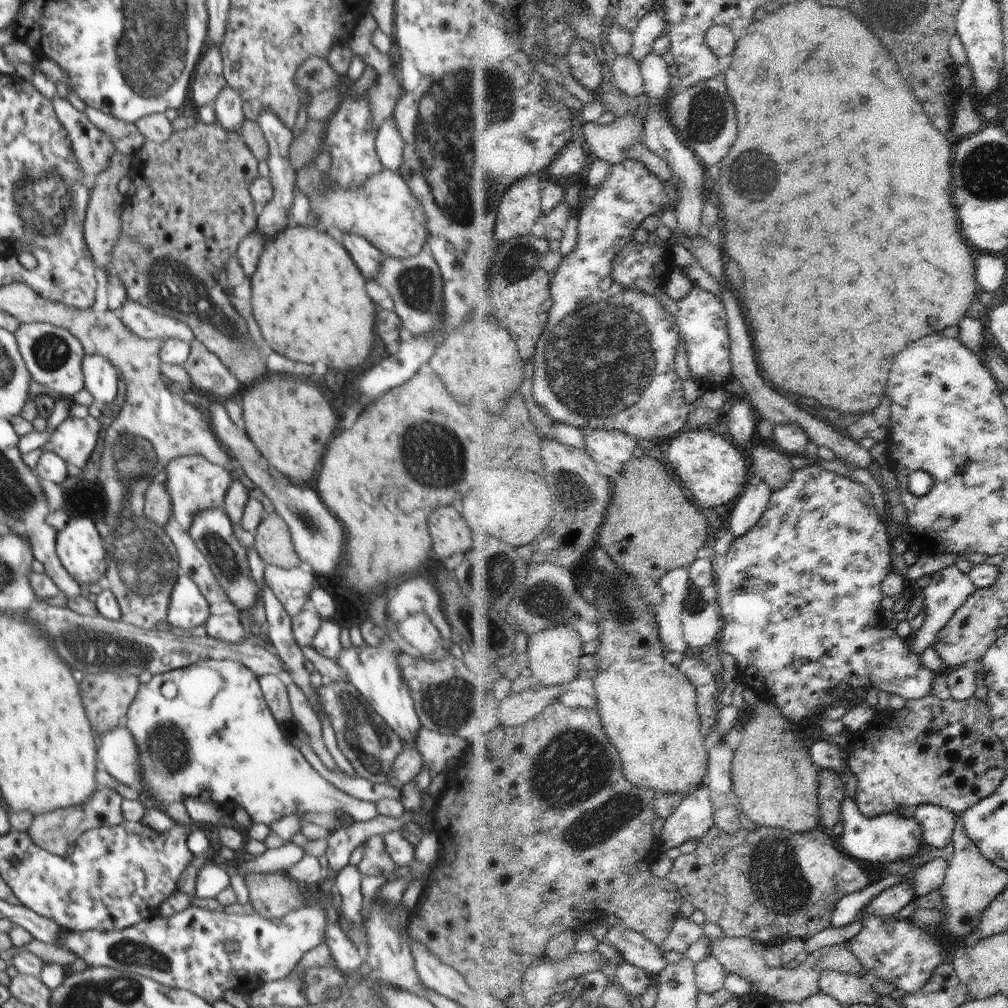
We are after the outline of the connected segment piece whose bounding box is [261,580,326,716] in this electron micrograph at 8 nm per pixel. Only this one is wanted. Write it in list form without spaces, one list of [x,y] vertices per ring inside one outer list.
[[[266,580],[262,586],[261,600],[264,604],[266,614],[266,630],[273,650],[282,661],[284,670],[290,674],[294,684],[298,686],[306,696],[310,707],[319,716],[324,712],[324,705],[318,690],[311,684],[311,674],[305,667],[306,656],[293,635],[292,618],[282,606],[282,602],[276,598],[272,588],[268,588]]]

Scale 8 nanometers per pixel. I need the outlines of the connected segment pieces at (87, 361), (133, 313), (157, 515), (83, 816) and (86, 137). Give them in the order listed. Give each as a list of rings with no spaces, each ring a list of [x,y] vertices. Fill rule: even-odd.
[[[85,354],[82,359],[84,388],[101,407],[109,405],[118,394],[119,373],[110,360],[100,354]]]
[[[132,299],[126,300],[124,305],[115,310],[115,314],[119,316],[126,328],[142,339],[166,338],[178,339],[182,342],[192,342],[196,339],[193,330],[186,323],[158,314]]]
[[[158,477],[144,494],[144,516],[166,529],[171,515],[171,496],[164,490],[164,481]]]
[[[98,786],[93,796],[85,804],[76,807],[56,809],[51,813],[40,814],[34,817],[32,826],[28,828],[28,836],[40,848],[58,856],[70,856],[74,852],[76,841],[84,832],[93,828],[114,826],[122,824],[124,817],[121,811],[121,794],[108,786]]]
[[[56,95],[52,98],[54,112],[60,124],[66,129],[76,154],[78,166],[84,172],[84,184],[92,191],[96,185],[97,174],[108,170],[112,154],[116,150],[112,138],[96,128],[85,112],[74,108],[68,100]]]

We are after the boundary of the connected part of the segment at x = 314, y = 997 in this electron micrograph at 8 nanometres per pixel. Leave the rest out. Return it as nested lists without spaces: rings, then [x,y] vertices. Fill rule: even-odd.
[[[311,968],[304,972],[306,982],[302,988],[304,998],[308,998],[310,1005],[316,1005],[326,1000],[330,988],[342,988],[344,977],[339,970],[334,968]]]

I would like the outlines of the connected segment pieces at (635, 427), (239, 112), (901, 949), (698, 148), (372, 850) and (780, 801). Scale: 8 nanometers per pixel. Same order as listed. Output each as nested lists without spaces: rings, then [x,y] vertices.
[[[636,159],[624,160],[620,164],[614,166],[612,176],[597,187],[598,191],[591,201],[579,212],[579,240],[574,250],[566,255],[562,266],[558,268],[558,274],[554,274],[552,292],[554,299],[553,310],[550,312],[550,320],[545,330],[545,335],[541,338],[541,342],[537,346],[537,355],[535,356],[535,372],[533,377],[533,395],[538,404],[549,412],[558,420],[558,422],[568,423],[576,427],[581,427],[584,430],[622,430],[635,436],[646,440],[655,440],[660,438],[675,437],[677,432],[689,423],[690,414],[694,408],[689,404],[686,398],[685,382],[678,374],[678,366],[676,366],[676,356],[678,356],[678,346],[680,346],[681,325],[678,324],[677,317],[670,313],[665,305],[658,300],[657,296],[638,290],[638,288],[626,288],[624,284],[620,284],[614,278],[614,264],[617,263],[620,254],[624,252],[624,248],[628,244],[634,242],[634,234],[636,228],[641,226],[642,222],[648,216],[659,216],[664,212],[664,208],[669,206],[674,210],[678,210],[680,206],[680,192],[678,192],[678,178],[673,176],[670,180],[662,182],[658,176],[655,176],[650,168],[646,167],[644,162]]]
[[[228,84],[224,86],[220,90],[220,94],[218,94],[218,98],[214,100],[213,109],[218,124],[224,130],[240,134],[246,116],[244,116],[243,112],[243,100],[238,92],[232,90]]]
[[[864,914],[863,929],[847,942],[864,964],[864,972],[872,980],[886,980],[908,994],[916,994],[929,983],[933,972],[944,960],[942,942],[932,936],[930,928],[918,928],[910,918],[900,920],[898,916],[872,916]]]
[[[724,76],[710,78],[710,80],[696,84],[685,91],[677,90],[666,108],[670,112],[672,124],[678,128],[680,140],[688,148],[694,150],[706,168],[720,164],[734,148],[734,144],[738,140],[738,110],[736,110],[734,98],[728,92]]]
[[[383,835],[371,836],[363,843],[364,855],[357,865],[362,875],[384,877],[388,882],[396,880],[397,865],[386,852]]]
[[[760,701],[755,715],[743,730],[743,740],[735,752],[734,791],[740,798],[742,811],[758,826],[786,828],[795,833],[810,832],[822,822],[820,784],[823,768],[814,762],[811,749],[804,744],[783,709],[773,701]]]

